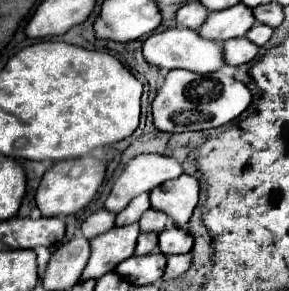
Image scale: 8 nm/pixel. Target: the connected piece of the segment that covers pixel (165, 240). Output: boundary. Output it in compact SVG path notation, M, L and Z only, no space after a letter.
M176 226L170 230L164 230L160 234L160 252L164 256L170 254L186 254L192 250L192 236L186 230L178 230Z

